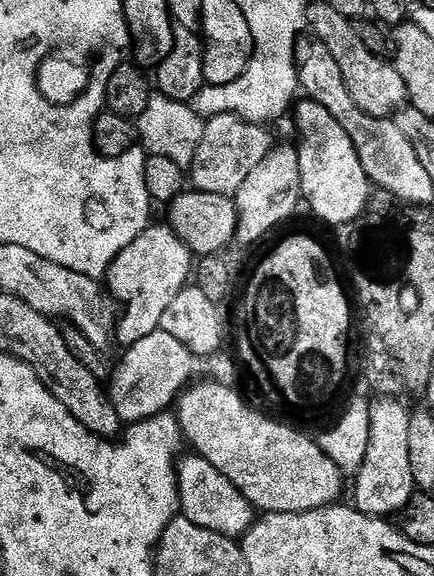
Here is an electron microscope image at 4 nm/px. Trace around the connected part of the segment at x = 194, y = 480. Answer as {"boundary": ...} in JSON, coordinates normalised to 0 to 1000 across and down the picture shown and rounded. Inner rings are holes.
{"boundary":[[[438,785],[408,804],[410,819],[410,877],[417,898],[442,903],[442,910],[461,910],[461,917],[479,917],[521,934],[546,936],[567,925],[590,905],[590,887],[576,870],[555,858],[475,795],[452,785]]]}

